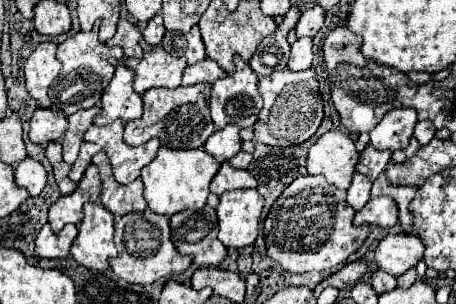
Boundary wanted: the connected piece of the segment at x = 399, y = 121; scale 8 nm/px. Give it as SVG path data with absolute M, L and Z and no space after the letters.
M393 108L383 116L383 120L369 132L371 144L377 150L401 150L407 148L413 128L417 124L417 114L411 108Z

